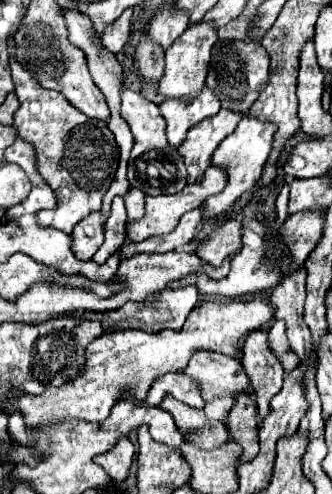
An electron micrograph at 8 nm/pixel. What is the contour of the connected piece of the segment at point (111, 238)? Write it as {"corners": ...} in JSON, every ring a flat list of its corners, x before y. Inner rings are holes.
{"corners":[[118,196,112,202,112,212,110,218,106,222,104,228,104,244,100,246,100,250,94,254,94,262,96,264,104,264,108,260,108,256,112,256,112,252,118,252,124,244,124,232,126,232,126,208,124,208,124,200]]}

